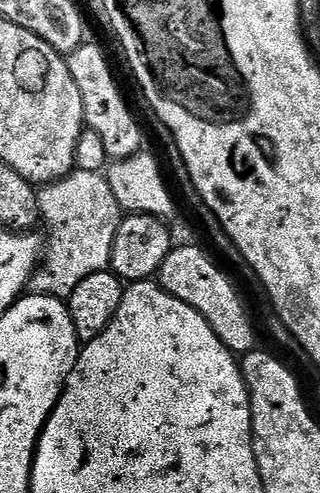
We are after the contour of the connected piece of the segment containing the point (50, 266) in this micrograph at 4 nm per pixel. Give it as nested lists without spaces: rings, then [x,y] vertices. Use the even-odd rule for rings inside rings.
[[[73,169],[62,179],[45,183],[37,191],[36,199],[41,221],[48,224],[49,236],[46,236],[47,248],[40,266],[32,275],[29,289],[33,294],[66,300],[86,276],[109,269],[114,236],[117,235],[124,211],[102,172]]]

